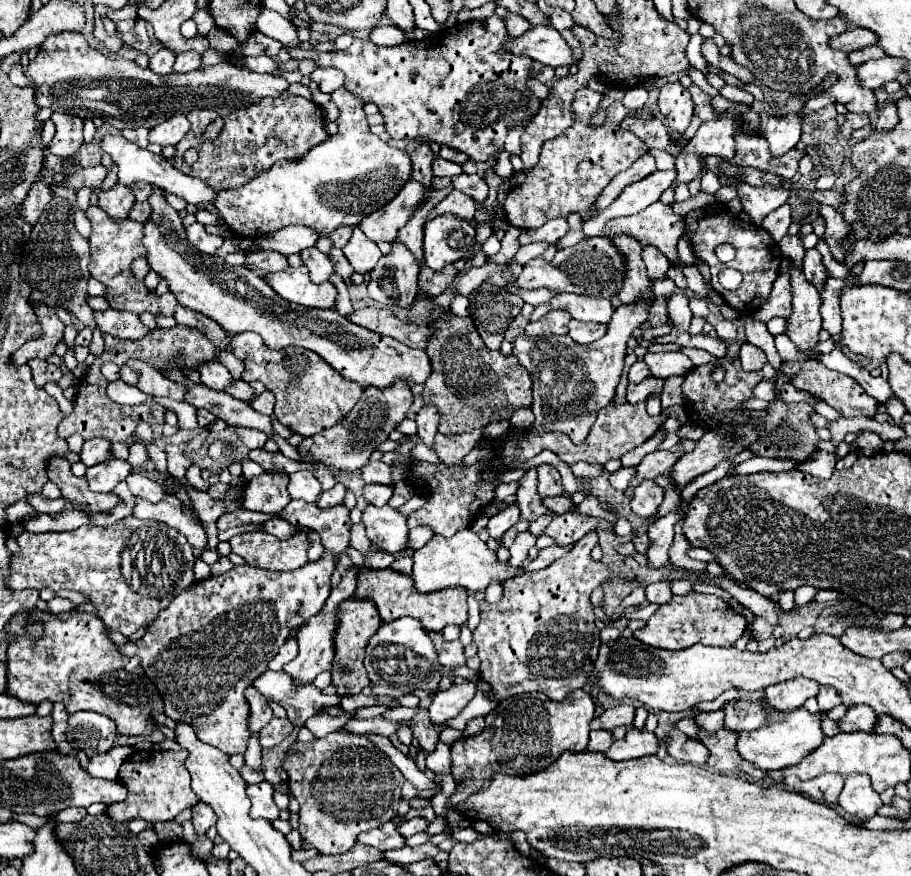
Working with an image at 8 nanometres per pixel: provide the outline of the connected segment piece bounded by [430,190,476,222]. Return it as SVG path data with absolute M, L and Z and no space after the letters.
M452 190L432 212L430 212L430 218L434 216L440 216L444 212L454 212L458 216L462 216L464 220L472 220L474 218L474 212L476 212L476 204L470 196L466 196L464 192L458 192L458 190Z

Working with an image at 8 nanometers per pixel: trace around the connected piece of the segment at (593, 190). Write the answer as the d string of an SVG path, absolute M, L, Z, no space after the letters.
M580 90L572 102L576 122L564 130L558 138L542 144L538 166L526 174L522 186L512 188L506 198L506 218L516 228L540 228L552 218L566 218L576 212L582 218L594 214L592 202L608 186L608 182L622 170L628 170L648 148L640 138L628 132L620 132L620 118L628 116L630 110L616 102L608 108L606 122L600 128L588 128L590 118L596 114L602 102L602 94L594 90Z

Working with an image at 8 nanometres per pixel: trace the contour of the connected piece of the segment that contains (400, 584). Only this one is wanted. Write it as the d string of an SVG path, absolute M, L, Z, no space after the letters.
M392 568L386 570L360 570L356 576L356 590L352 594L356 600L370 600L378 608L382 622L392 622L400 616L416 618L424 630L440 632L448 624L462 626L466 622L466 598L468 590L464 588L448 588L432 594L422 594L412 586L412 576L404 576Z

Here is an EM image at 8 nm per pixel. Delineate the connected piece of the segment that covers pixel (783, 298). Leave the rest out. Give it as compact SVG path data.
M784 258L782 268L780 268L780 276L774 282L768 302L762 308L758 308L752 314L752 318L766 324L774 316L788 318L790 314L792 314L792 290L790 290L790 276L788 276L788 258Z

